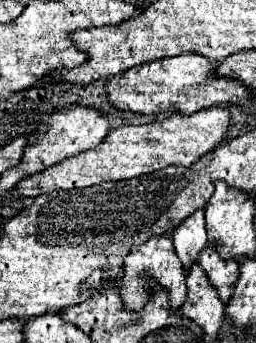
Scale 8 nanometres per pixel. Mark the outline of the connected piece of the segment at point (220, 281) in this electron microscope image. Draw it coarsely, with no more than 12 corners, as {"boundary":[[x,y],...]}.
{"boundary":[[213,244],[199,256],[221,302],[233,294],[239,278],[235,260],[221,260]]}

